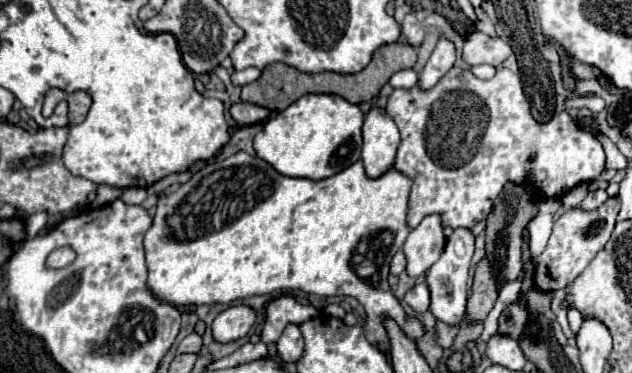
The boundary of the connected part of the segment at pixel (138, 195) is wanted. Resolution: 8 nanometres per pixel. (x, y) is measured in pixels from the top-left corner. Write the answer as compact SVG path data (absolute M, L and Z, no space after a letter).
M127 188L121 195L121 199L129 205L140 205L147 198L144 188Z

